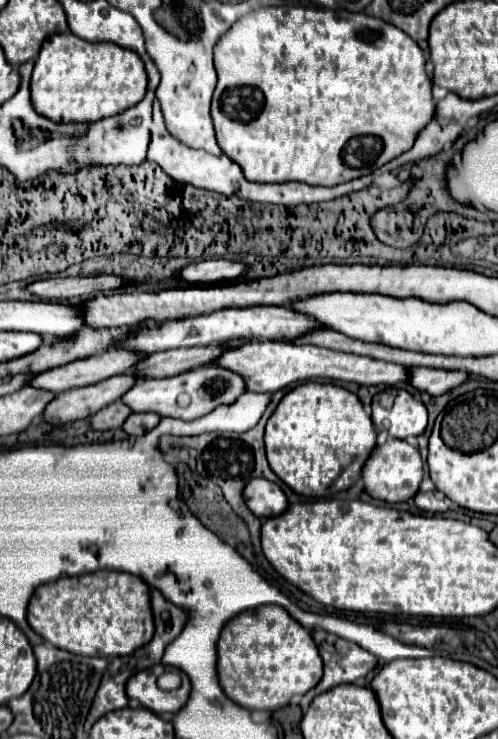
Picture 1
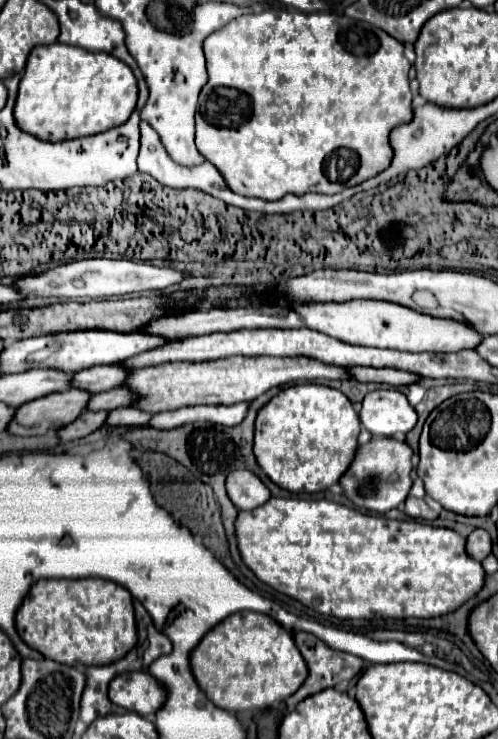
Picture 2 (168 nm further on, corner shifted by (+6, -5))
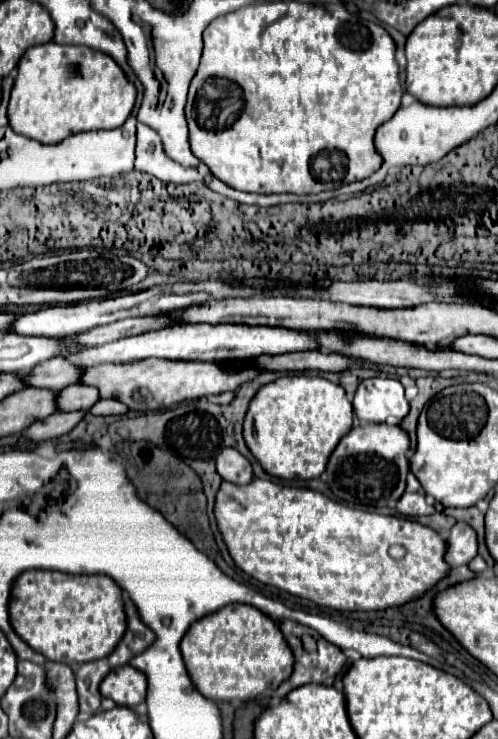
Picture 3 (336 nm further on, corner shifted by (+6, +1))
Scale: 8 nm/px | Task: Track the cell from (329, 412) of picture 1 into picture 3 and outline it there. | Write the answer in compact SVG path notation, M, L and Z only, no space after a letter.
M287 375L263 385L245 417L245 439L261 467L279 479L317 479L329 453L349 433L353 407L341 385L321 377Z

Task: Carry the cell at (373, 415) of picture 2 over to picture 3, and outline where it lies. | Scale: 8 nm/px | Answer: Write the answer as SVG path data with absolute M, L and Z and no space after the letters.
M383 377L361 381L353 397L353 413L367 423L383 423L389 415L403 419L409 413L403 385Z

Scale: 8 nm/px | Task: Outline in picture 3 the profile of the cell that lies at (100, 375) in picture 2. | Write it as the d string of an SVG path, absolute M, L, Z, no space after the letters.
M57 357L53 361L45 361L45 365L37 365L33 373L25 375L25 381L29 381L29 387L59 391L67 385L73 385L79 381L83 369L67 361L65 357Z

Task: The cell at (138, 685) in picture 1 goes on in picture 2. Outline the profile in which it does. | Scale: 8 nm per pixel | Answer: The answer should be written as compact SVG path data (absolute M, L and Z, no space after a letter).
M147 671L117 675L109 685L109 699L115 705L143 717L155 715L167 701L167 689Z

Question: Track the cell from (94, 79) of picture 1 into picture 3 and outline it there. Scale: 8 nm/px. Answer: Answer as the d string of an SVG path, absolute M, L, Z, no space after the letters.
M45 43L27 49L17 65L17 79L11 91L7 117L15 133L39 143L61 143L65 137L93 129L115 129L125 123L135 105L135 87L127 81L121 67L105 53L79 45Z

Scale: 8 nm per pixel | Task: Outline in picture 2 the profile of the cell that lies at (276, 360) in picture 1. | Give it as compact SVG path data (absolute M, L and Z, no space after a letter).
M235 355L229 359L215 359L203 363L163 363L155 367L133 369L125 385L141 395L139 409L149 413L159 413L167 409L179 409L187 405L233 405L241 401L253 401L273 387L281 387L293 381L315 381L315 379L335 379L351 381L349 369L337 365L325 365L309 357L243 357Z

